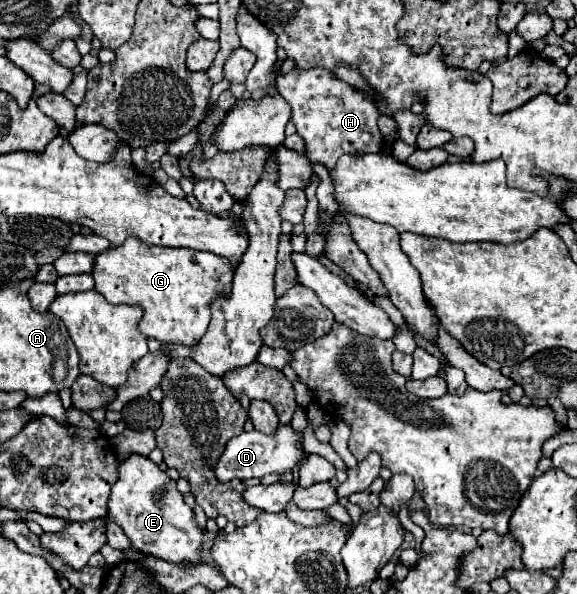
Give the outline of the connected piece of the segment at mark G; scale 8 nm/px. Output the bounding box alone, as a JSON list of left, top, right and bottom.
[92,238,234,346]

